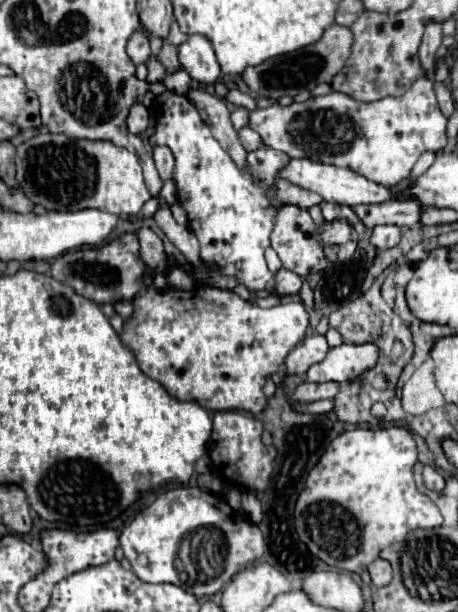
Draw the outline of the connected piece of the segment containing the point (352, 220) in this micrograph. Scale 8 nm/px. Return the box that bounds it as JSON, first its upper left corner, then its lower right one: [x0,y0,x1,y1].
[321,202,359,226]

